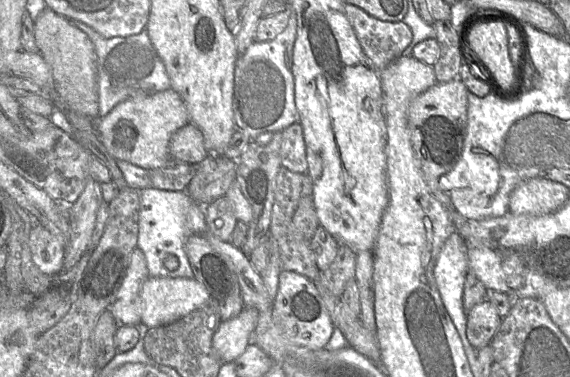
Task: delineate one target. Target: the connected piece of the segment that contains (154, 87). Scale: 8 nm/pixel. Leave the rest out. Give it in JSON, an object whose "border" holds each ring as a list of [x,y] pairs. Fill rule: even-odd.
{"border":[[[70,20],[87,34],[94,45],[97,66],[98,116],[106,116],[118,103],[135,96],[150,95],[171,87],[165,66],[146,30],[126,37],[105,38],[90,26]]]}

